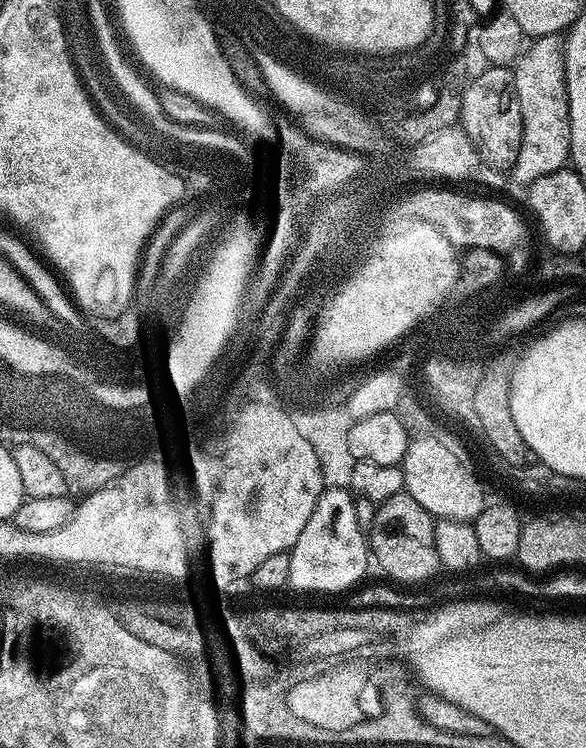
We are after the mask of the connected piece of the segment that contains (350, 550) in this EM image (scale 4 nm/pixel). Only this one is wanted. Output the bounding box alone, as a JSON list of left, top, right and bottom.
[289,487,370,593]

